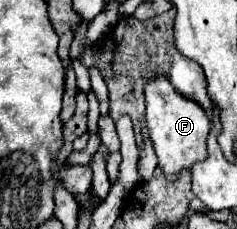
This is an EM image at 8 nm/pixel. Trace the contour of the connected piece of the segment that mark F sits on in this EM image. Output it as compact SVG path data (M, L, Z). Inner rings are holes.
M165 74L155 76L155 80L145 80L145 104L147 104L147 126L151 140L159 158L159 168L169 180L177 178L177 172L189 168L193 162L207 158L207 134L211 122L203 108L185 96L181 96Z

